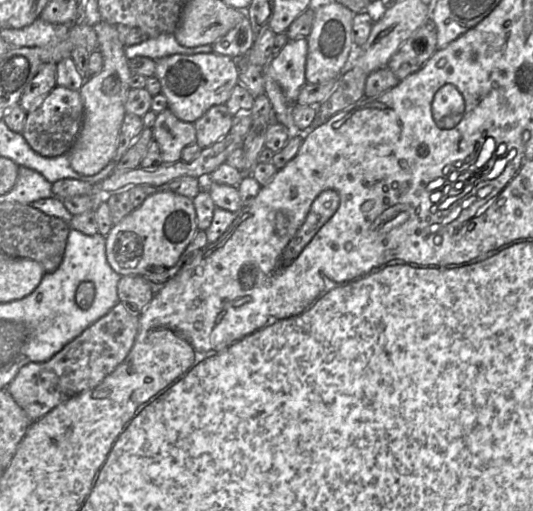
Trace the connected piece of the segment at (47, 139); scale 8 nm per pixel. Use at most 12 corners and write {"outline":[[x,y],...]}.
{"outline":[[56,86],[27,112],[22,136],[44,157],[80,133],[79,91]]}

